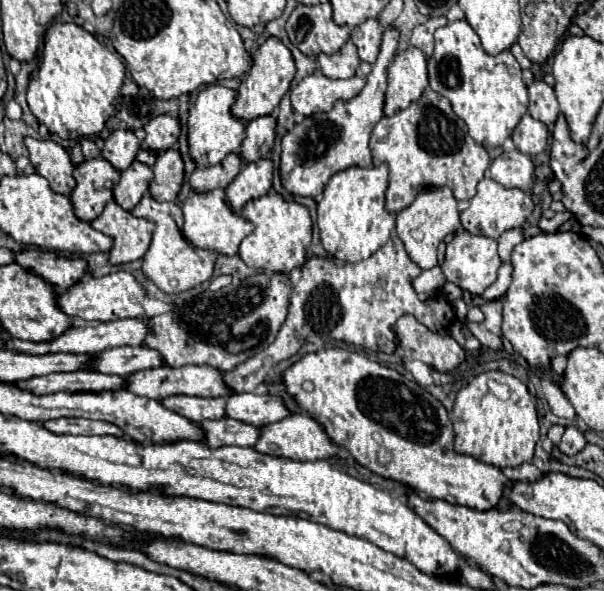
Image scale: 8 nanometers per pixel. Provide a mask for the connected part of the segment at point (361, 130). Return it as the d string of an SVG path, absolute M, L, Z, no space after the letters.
M386 27L380 53L376 63L372 65L370 75L366 77L366 87L348 101L336 101L330 113L316 113L296 123L282 139L282 159L280 159L280 177L284 187L292 195L300 197L318 197L328 179L352 165L372 167L372 151L370 151L370 133L374 125L384 117L384 93L386 93L386 77L388 67L394 61L398 51L400 31L396 27Z

